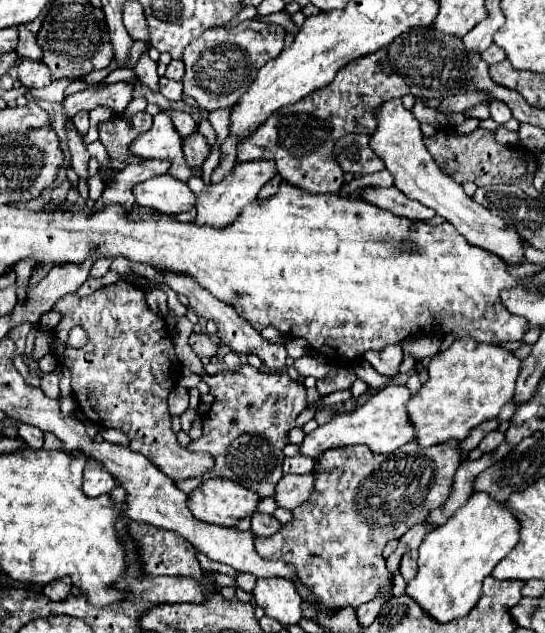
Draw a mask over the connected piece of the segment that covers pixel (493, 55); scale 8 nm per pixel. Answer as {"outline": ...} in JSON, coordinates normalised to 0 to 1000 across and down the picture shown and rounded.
{"outline":[[[905,68],[894,79],[883,85],[883,92],[892,96],[897,103],[916,100],[928,92],[927,82],[908,68]]]}

